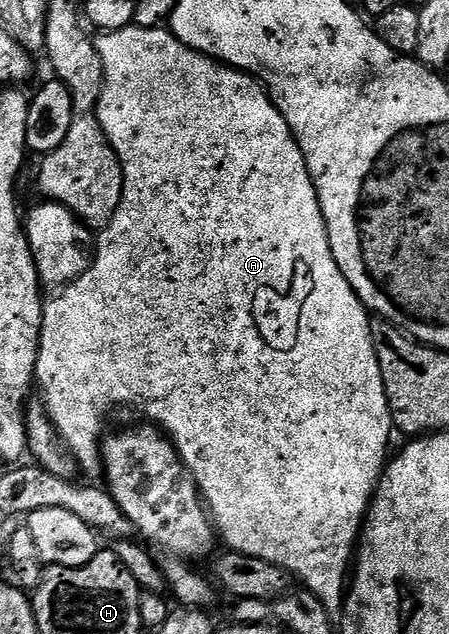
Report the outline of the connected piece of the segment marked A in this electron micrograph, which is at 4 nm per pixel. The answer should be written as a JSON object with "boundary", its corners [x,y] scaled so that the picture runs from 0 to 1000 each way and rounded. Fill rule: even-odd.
{"boundary":[[[292,39],[272,47],[218,52],[212,71],[229,107],[216,181],[238,221],[269,254],[278,279],[274,309],[256,341],[214,377],[207,418],[100,476],[78,591],[87,615],[91,609],[89,632],[183,749],[227,746],[229,692],[238,685],[234,664],[243,651],[267,640],[307,647],[323,658],[316,661],[356,672],[383,694],[412,737],[439,759],[490,853],[494,849],[517,872],[595,883],[641,901],[659,916],[661,912],[670,916],[664,920],[675,921],[677,929],[713,940],[733,970],[757,970],[782,882],[840,762],[862,733],[857,708],[866,703],[866,683],[878,683],[880,674],[831,547],[826,497],[782,448],[773,448],[773,435],[764,435],[755,416],[746,416],[728,353],[675,240],[639,189],[630,189],[621,170],[612,170],[597,140],[575,125],[428,79],[414,66],[392,60],[383,46],[339,47]]]}

